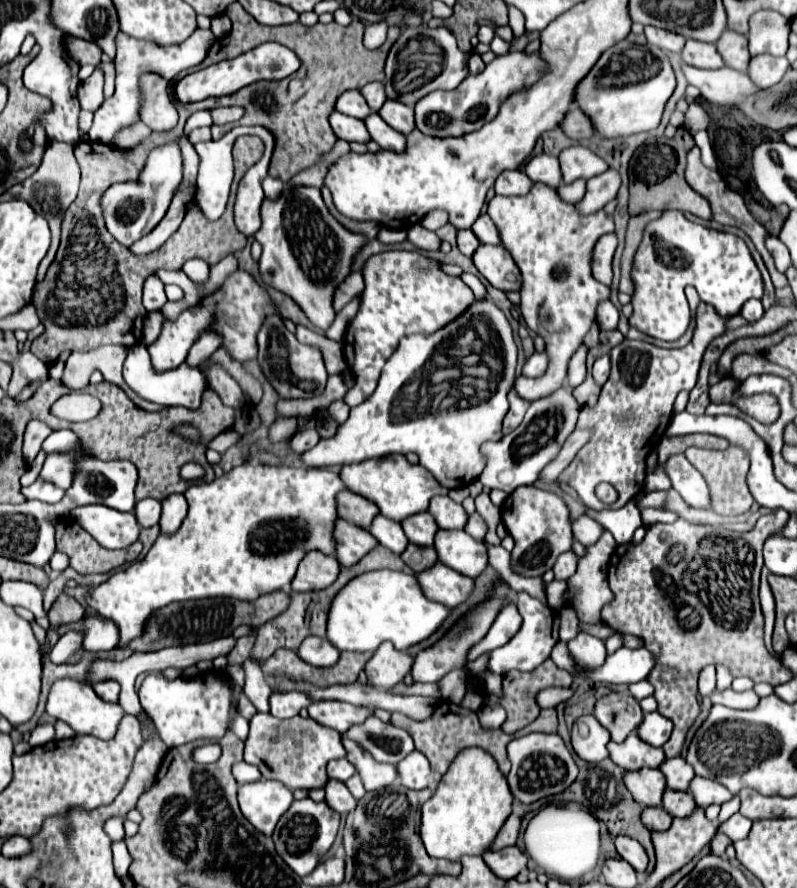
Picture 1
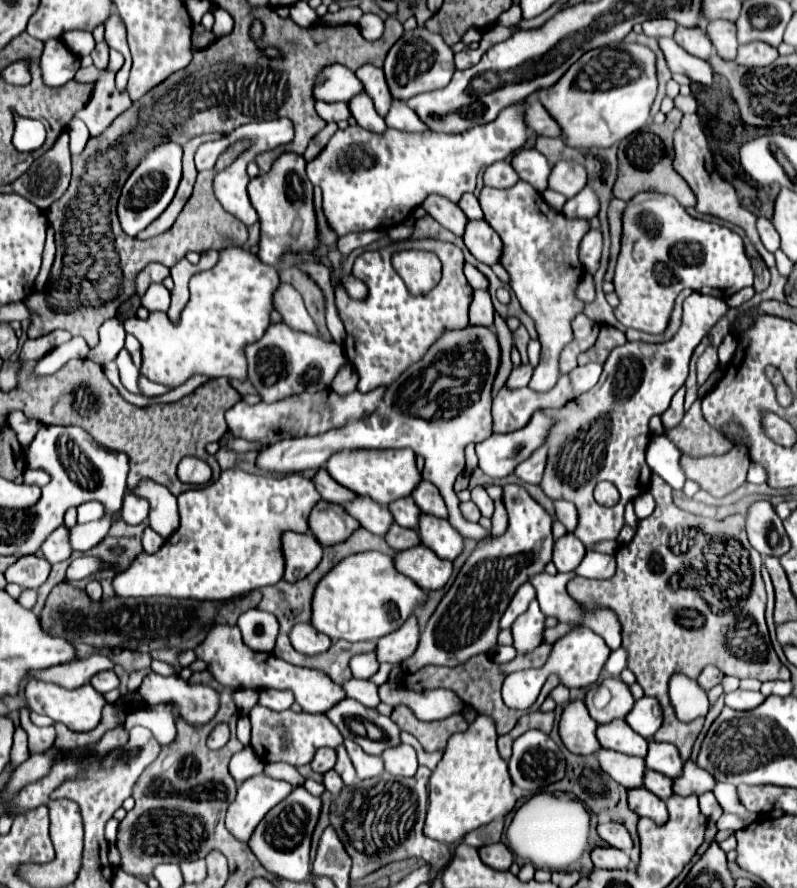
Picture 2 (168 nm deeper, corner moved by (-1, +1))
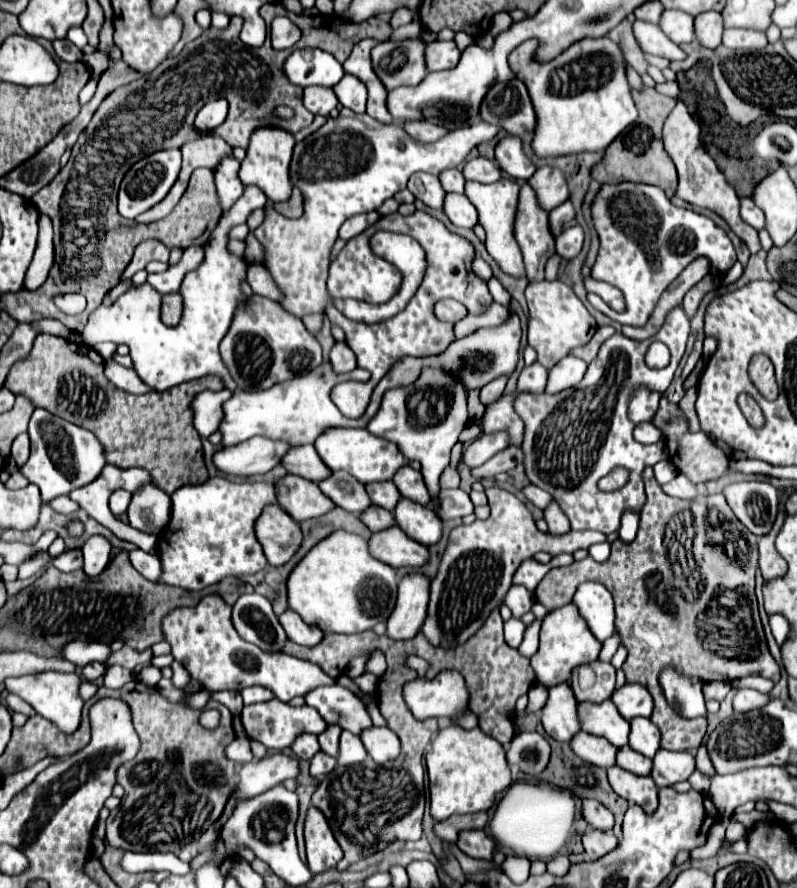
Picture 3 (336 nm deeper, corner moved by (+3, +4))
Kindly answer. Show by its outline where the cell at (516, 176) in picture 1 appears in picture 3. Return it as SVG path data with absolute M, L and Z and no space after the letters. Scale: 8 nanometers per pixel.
M476 157L476 159L470 159L464 169L464 179L474 179L474 181L480 181L480 183L494 183L496 179L500 179L500 167L496 165L496 161L490 161L490 159L484 159L484 157Z

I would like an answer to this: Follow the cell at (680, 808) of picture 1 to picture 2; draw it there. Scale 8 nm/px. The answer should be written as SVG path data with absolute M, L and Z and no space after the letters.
M648 770L648 772L646 772L644 786L646 786L652 794L656 794L658 798L662 798L662 800L668 800L668 798L674 794L674 792L672 792L672 780L670 780L668 776L664 776L664 774L654 772L654 770Z

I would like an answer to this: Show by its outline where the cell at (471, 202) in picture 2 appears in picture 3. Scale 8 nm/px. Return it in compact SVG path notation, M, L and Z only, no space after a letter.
M448 169L440 177L440 183L444 191L454 191L454 193L464 193L464 175L460 169Z

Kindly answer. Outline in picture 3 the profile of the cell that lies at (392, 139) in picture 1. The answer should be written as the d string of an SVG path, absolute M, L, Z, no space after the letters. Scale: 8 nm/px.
M344 75L344 79L340 79L340 83L334 89L336 97L340 99L340 103L356 113L364 113L366 111L366 87L364 83L360 83L360 79L356 79L354 75Z

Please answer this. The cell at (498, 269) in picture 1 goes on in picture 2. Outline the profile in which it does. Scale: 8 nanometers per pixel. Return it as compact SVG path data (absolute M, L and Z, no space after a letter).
M468 222L466 232L464 232L464 244L470 250L470 254L484 262L486 266L500 264L500 254L502 254L502 240L500 236L488 226L488 222Z

